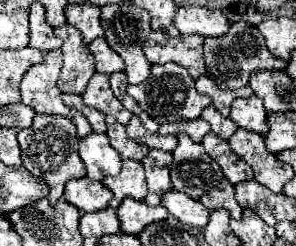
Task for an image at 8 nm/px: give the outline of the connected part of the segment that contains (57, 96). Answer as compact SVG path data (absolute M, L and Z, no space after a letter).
M50 50L42 62L30 66L20 84L22 102L26 106L30 106L32 110L36 110L38 114L62 114L62 116L70 118L76 124L78 138L84 138L84 136L92 134L90 124L86 122L86 118L82 114L64 106L62 92L56 86L60 68L62 68L60 50Z

